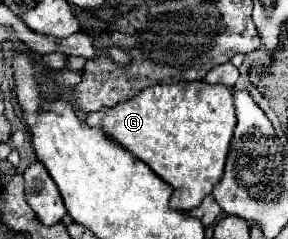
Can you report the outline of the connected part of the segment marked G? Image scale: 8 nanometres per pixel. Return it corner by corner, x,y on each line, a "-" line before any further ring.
184,82
172,86
152,86
148,90
142,90
136,98
122,102
120,106
112,106
96,114
88,114
86,122
90,126
104,128
108,136
116,138
128,152
132,152
136,158
146,162
158,178
162,178
166,184
174,188
170,206
174,210
186,212
200,206
204,196
212,194
214,184
220,182
228,146
236,126
236,112
234,112
232,90
228,86
224,84
212,86
206,82

